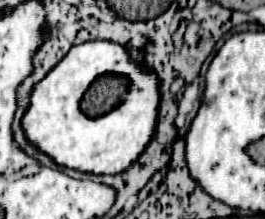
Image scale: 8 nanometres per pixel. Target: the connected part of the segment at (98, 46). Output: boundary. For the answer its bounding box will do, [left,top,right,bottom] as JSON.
[22,40,160,174]

